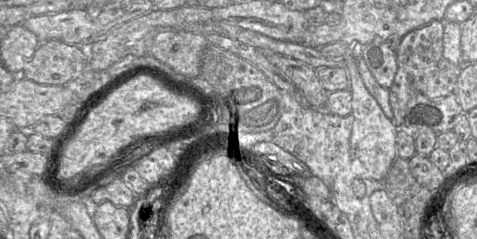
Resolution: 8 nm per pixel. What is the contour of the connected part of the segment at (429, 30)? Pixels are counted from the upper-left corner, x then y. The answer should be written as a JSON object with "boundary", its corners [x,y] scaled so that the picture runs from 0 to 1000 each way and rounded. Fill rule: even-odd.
{"boundary":[[[906,88],[853,138],[841,163],[830,213],[834,285],[824,351],[816,368],[822,506],[836,540],[845,531],[853,439],[868,389],[885,389],[901,414],[952,389],[966,276],[952,272],[931,243],[929,138],[929,88]]]}

